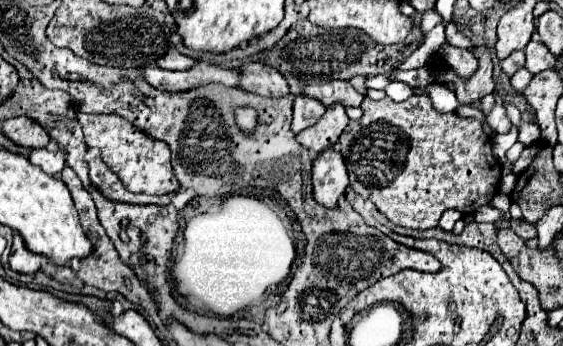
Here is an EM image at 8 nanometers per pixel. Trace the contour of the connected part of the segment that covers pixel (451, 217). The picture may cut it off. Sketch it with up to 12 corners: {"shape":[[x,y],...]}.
{"shape":[[447,210],[439,220],[439,228],[449,232],[461,212]]}

